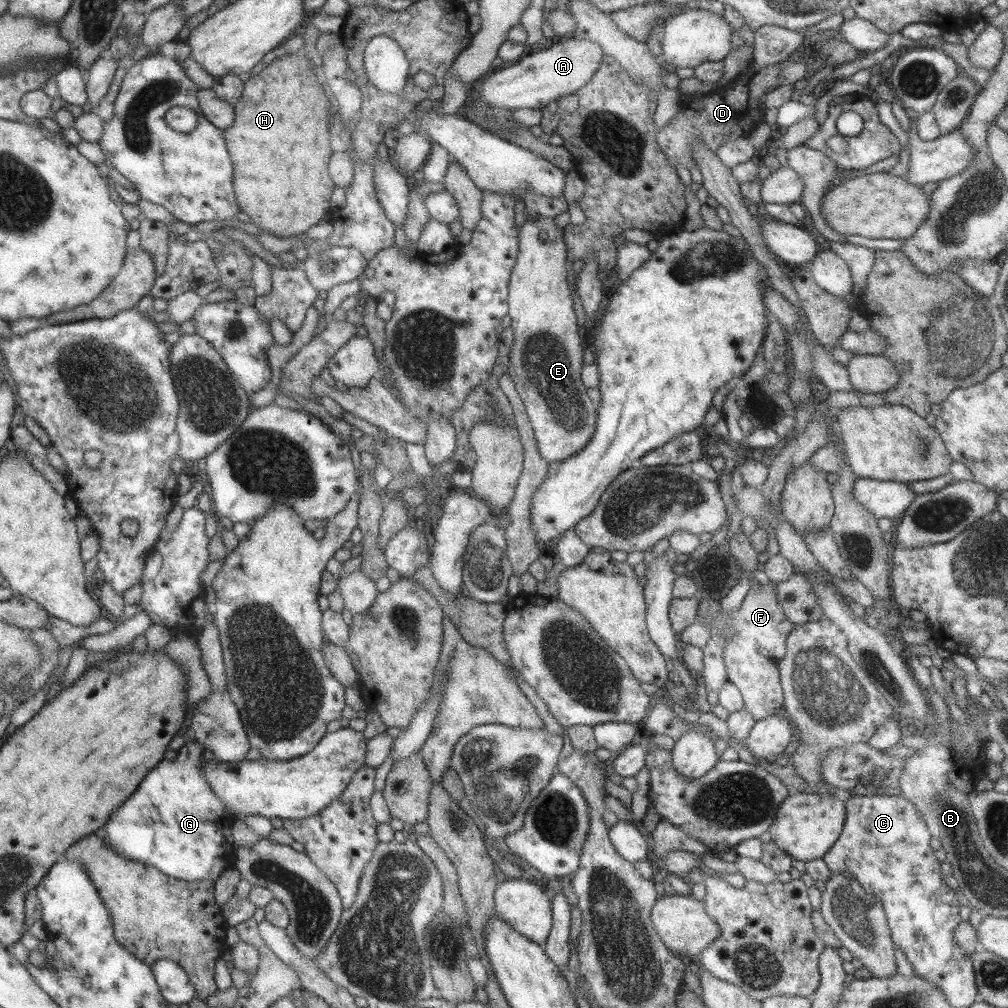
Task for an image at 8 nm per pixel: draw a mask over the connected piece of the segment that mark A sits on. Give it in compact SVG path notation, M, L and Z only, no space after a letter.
M569 36L555 39L547 46L533 49L509 67L485 74L472 85L469 94L477 96L483 103L495 108L541 109L561 96L572 94L581 88L595 73L603 59L603 50L591 40Z

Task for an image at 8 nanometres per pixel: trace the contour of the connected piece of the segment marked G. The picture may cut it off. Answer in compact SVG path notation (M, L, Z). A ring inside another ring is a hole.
M196 740L184 742L173 762L161 759L143 778L132 797L111 814L97 834L113 853L123 859L155 867L163 874L187 882L195 880L215 882L223 870L233 866L235 846L231 828L232 823L240 818L240 815L233 815L224 808L200 774L200 767L205 763L203 750L204 747Z

